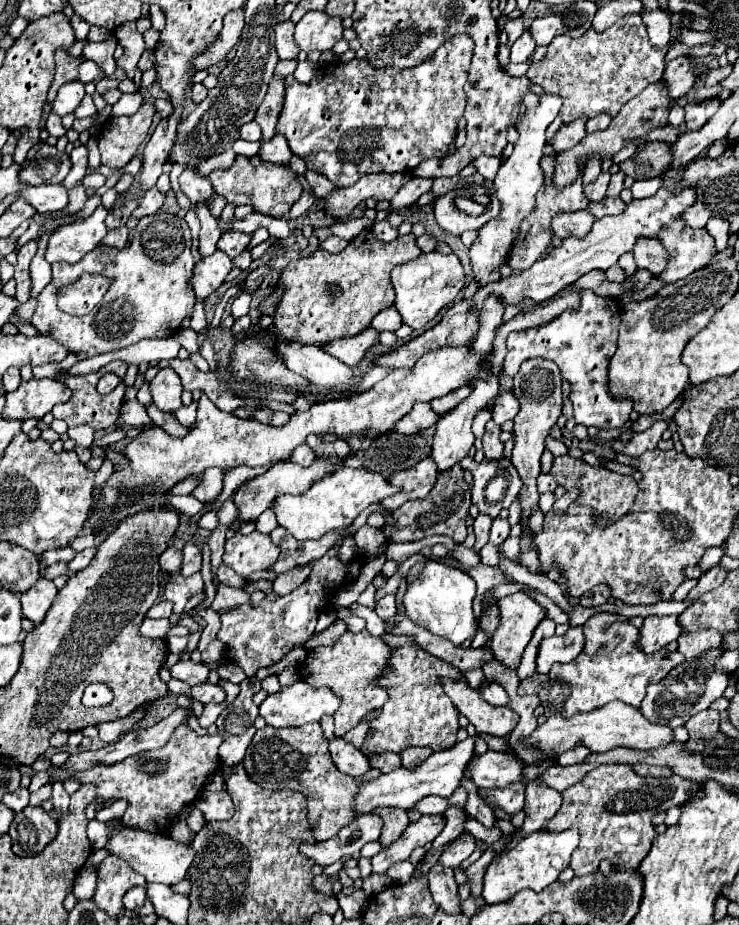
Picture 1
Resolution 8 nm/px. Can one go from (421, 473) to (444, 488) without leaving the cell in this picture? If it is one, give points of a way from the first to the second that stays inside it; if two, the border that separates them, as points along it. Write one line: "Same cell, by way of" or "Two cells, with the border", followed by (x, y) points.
Two cells, with the border (393, 512), (407, 501), (426, 499), (427, 495), (430, 495), (431, 489), (435, 486), (438, 470)

